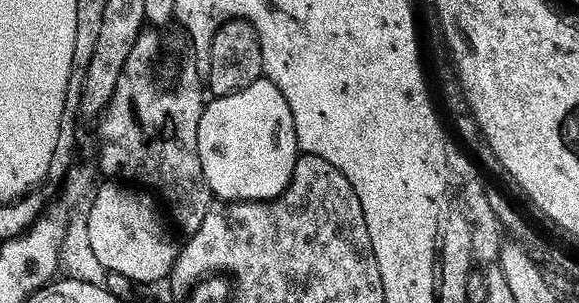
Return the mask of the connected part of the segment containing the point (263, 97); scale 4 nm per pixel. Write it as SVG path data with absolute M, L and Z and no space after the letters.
M267 79L251 82L235 94L212 97L199 118L199 162L203 162L203 178L207 178L207 186L218 201L273 200L287 186L298 155L291 106L279 94L279 86Z

